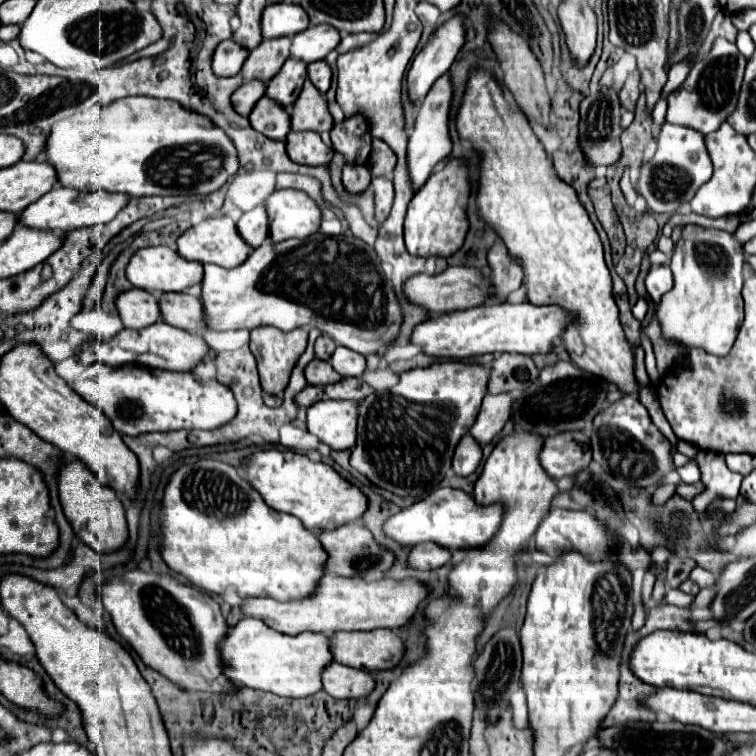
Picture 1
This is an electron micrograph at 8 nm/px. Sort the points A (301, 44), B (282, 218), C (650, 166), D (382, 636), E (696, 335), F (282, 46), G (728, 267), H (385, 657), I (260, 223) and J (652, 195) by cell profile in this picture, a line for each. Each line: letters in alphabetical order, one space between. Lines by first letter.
A
B
C J
D H
E G
F
I

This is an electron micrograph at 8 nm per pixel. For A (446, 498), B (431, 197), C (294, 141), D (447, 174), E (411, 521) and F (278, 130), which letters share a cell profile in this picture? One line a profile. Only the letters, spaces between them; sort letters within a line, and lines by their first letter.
A E
B D
C
F

